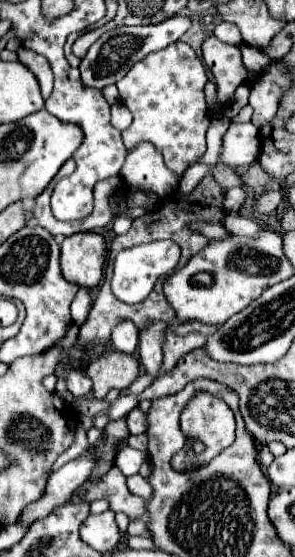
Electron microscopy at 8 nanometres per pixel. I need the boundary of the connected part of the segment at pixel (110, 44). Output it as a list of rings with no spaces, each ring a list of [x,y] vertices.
[[[173,16],[157,25],[145,25],[145,27],[117,27],[113,31],[107,31],[103,33],[93,45],[91,49],[87,51],[87,55],[83,57],[81,65],[79,65],[79,71],[81,71],[81,79],[83,79],[83,85],[87,87],[97,87],[97,89],[103,89],[111,83],[115,83],[119,77],[123,77],[131,65],[135,65],[137,61],[145,59],[149,53],[153,51],[159,51],[163,47],[177,41],[183,33],[189,29],[192,22],[191,19],[184,16]]]

